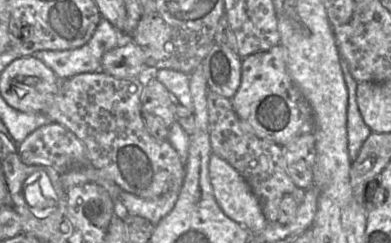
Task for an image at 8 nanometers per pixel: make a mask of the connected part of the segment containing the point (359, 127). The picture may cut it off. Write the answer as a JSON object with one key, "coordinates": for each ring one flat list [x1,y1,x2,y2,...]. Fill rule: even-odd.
{"coordinates":[[340,57,340,65,348,90,347,140,349,158,352,162,357,158,362,144,372,131,364,122,358,108,356,101,356,89,358,82,351,75,348,64,342,57]]}

